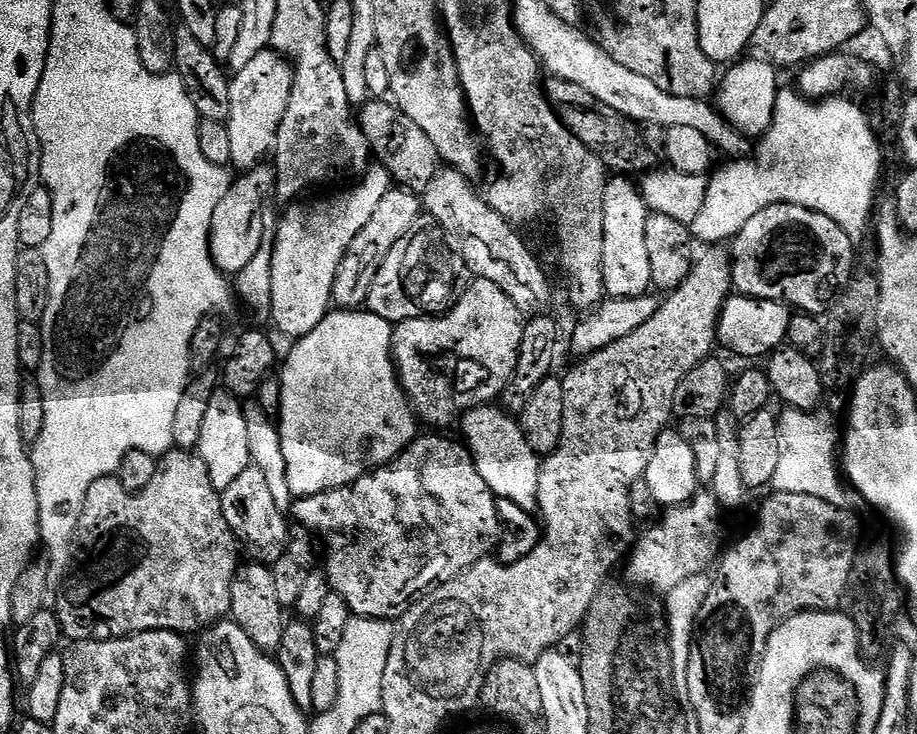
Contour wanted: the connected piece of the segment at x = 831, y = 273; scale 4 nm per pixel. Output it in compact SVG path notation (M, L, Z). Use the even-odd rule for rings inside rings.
M770 205L731 241L732 287L750 300L778 300L797 313L823 317L854 275L852 246L854 240L826 214L798 205Z

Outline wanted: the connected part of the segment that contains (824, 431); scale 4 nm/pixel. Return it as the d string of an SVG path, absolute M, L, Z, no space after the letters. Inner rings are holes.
M785 407L784 413L779 413L777 426L779 459L775 467L771 487L778 492L790 494L810 494L811 496L831 497L836 488L836 472L838 476L838 436L832 433L828 420L824 416L816 416L815 411L803 412L797 408Z

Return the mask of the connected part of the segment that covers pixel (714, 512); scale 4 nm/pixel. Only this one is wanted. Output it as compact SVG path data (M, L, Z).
M711 490L697 491L689 503L669 507L665 512L668 513L653 528L645 530L644 537L641 540L639 537L635 541L634 547L631 549L631 552L633 550L632 561L628 564L628 576L637 584L635 587L637 589L649 588L652 594L660 594L656 592L661 592L661 594L672 592L678 585L685 584L686 581L704 574L700 572L707 570L708 563L712 559L714 559L713 561L717 559L716 543L720 540L720 515L722 515L722 509Z

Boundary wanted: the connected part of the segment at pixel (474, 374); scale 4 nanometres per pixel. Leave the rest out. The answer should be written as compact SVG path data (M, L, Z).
M476 278L465 288L462 298L455 300L443 314L395 325L392 330L392 359L396 361L400 387L404 389L419 423L433 424L436 427L433 429L444 430L455 412L463 414L471 408L491 405L495 401L492 399L503 393L514 374L525 323L525 313L520 312L518 306L514 306L514 302L494 286L494 282Z

